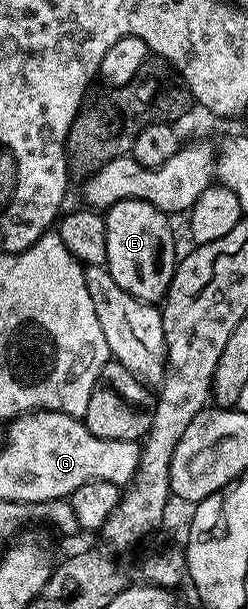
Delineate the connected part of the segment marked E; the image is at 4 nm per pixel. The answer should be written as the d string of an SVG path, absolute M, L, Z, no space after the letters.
M127 198L122 202L116 202L104 211L105 227L107 228L107 260L105 266L111 272L115 284L123 288L131 296L135 296L140 302L157 304L164 299L169 285L173 279L173 273L177 270L179 253L173 243L173 230L169 227L170 219L161 210L156 210L151 204L135 198Z

